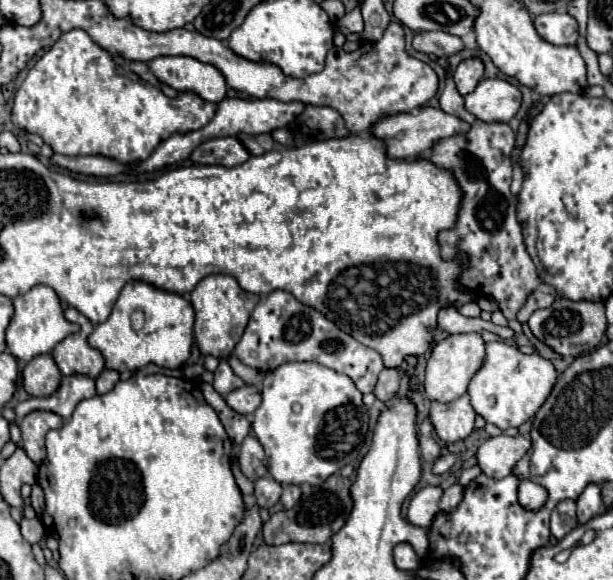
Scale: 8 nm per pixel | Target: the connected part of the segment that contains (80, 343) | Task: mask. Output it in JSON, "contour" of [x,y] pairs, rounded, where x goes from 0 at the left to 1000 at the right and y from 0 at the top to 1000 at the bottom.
{"contour":[[[111,531],[104,545],[111,555],[127,559],[131,569],[121,576],[111,576],[101,590],[91,593],[85,607],[98,641],[108,648],[140,645],[140,648],[157,652],[170,638],[170,617],[157,600],[144,593],[144,579],[153,572],[150,555],[121,531]]]}

